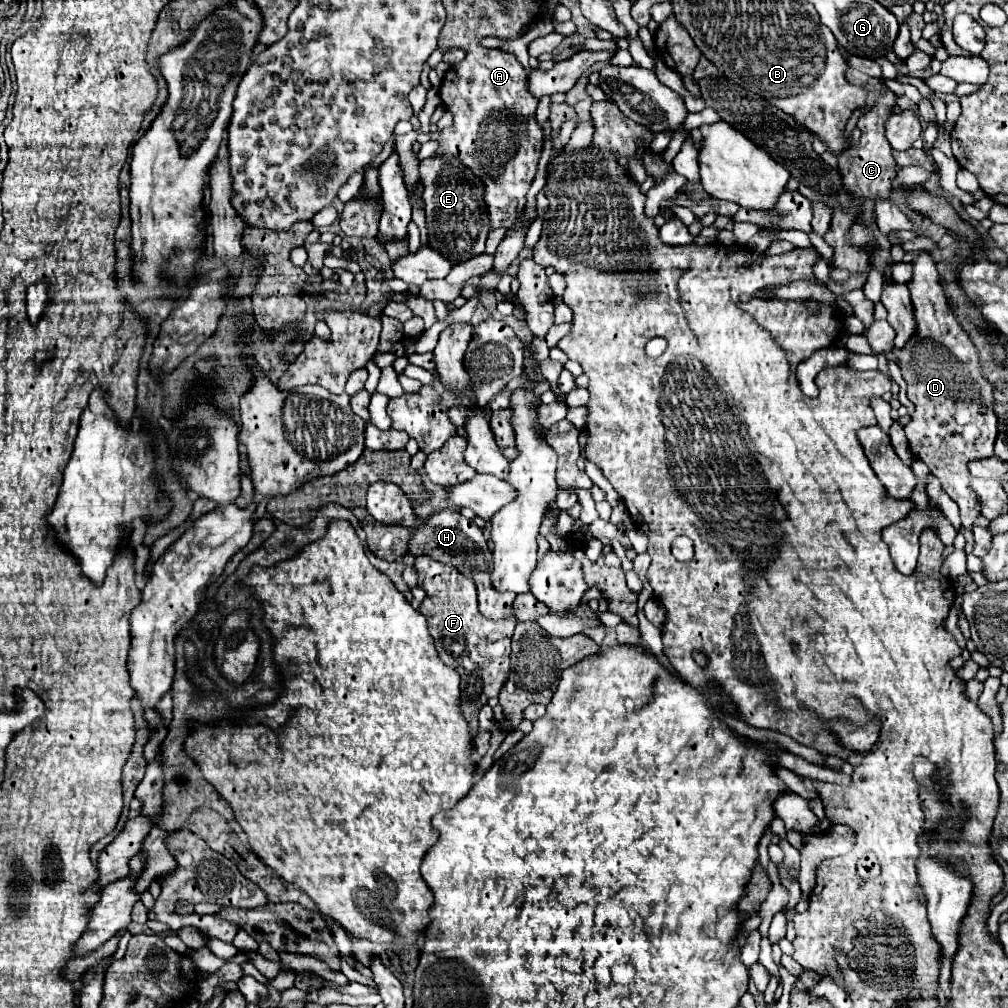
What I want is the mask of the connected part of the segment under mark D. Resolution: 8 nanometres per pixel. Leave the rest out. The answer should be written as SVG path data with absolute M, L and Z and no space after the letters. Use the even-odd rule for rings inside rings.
M920 254L912 266L914 278L908 288L916 310L918 334L902 350L894 350L900 358L902 378L908 384L908 398L916 404L916 412L912 414L910 424L904 426L904 432L912 454L940 480L942 488L960 508L962 526L972 532L974 520L980 516L982 508L976 492L970 488L968 462L994 456L998 432L998 418L992 406L994 388L982 376L978 352L946 302L932 258Z

